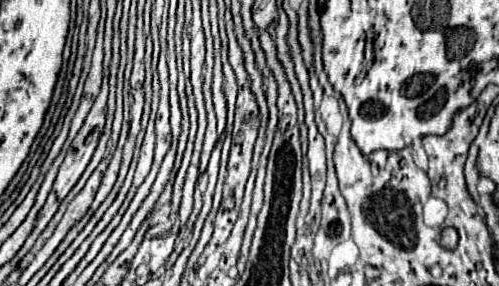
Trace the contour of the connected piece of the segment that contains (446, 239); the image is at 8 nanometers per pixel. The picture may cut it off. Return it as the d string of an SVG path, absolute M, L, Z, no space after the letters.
M445 227L443 229L443 233L441 233L441 245L445 247L445 249L453 249L455 245L457 245L457 231L453 229L453 227Z

